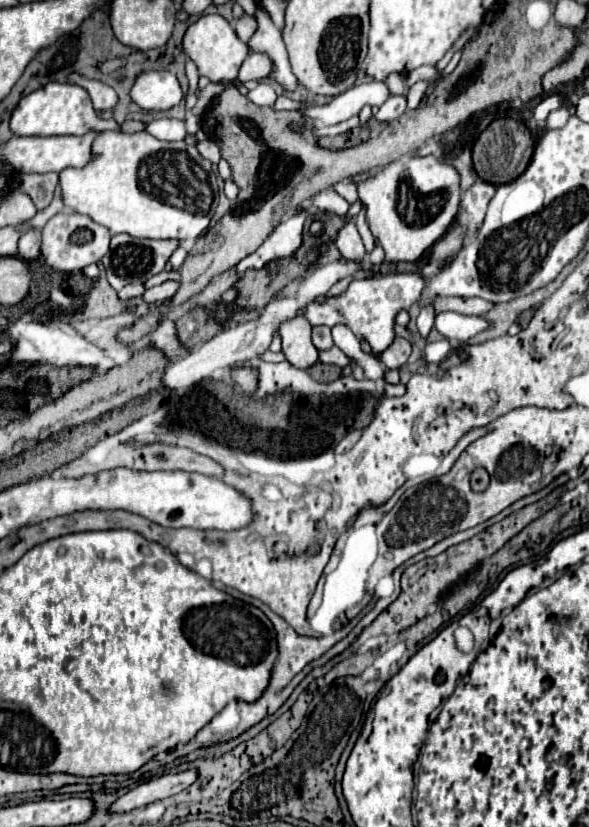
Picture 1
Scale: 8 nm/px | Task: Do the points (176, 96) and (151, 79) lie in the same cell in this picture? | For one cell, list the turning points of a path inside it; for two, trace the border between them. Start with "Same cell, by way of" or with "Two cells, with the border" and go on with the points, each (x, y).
Same cell, by way of (164, 92)

